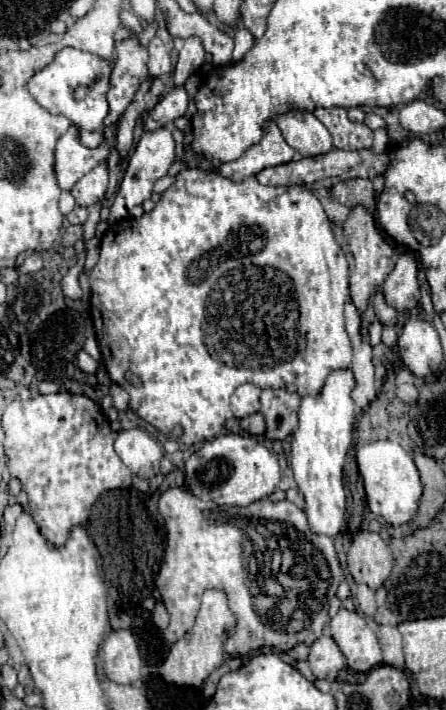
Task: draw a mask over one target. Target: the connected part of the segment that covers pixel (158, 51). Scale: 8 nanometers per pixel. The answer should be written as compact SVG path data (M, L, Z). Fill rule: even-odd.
M155 36L149 40L149 74L155 78L155 76L165 76L171 72L171 60L169 60L169 52L167 48L163 46L163 42Z

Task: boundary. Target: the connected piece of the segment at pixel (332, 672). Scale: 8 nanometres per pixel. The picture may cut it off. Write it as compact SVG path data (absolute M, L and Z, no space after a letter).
M323 634L309 652L309 664L313 670L313 676L317 680L335 680L339 670L345 666L345 658L333 638L329 634Z

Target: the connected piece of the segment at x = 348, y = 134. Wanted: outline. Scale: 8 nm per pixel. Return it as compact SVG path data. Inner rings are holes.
M317 108L314 114L331 133L333 146L339 150L363 150L371 148L373 131L364 123L349 120L347 110L344 108ZM325 112L325 116L323 116Z

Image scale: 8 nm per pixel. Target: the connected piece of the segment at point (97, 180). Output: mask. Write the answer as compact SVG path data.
M101 162L99 166L95 166L89 174L85 174L73 188L71 194L77 200L79 206L93 206L97 204L105 190L107 190L107 182L109 182L109 170L107 170L107 162Z

